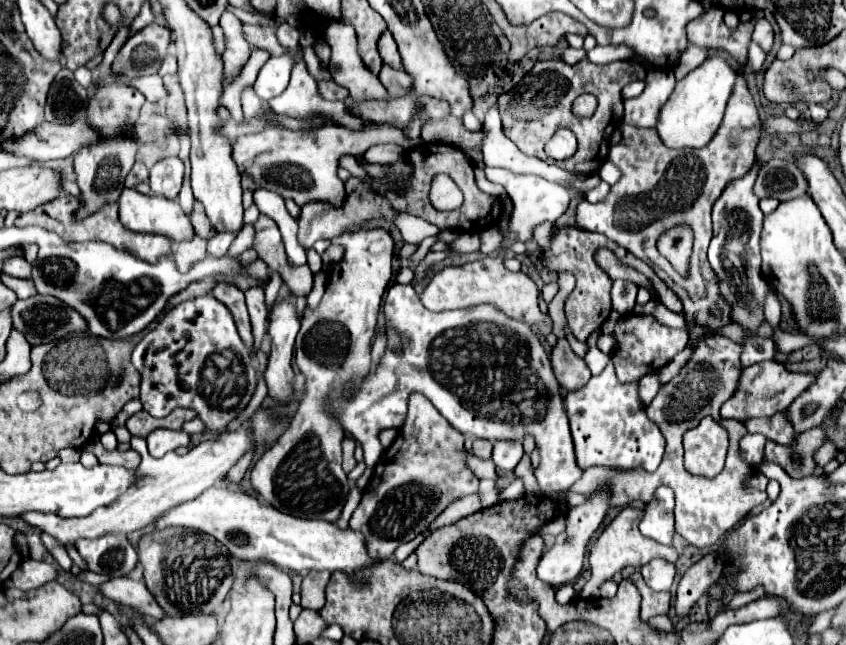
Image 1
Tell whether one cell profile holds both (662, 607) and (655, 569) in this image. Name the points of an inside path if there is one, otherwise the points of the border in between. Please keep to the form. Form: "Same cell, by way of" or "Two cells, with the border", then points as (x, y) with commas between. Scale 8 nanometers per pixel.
Two cells, with the border (639, 570), (641, 572), (641, 575), (644, 577), (645, 583), (648, 584), (648, 586), (652, 588), (652, 590), (655, 590), (656, 592), (670, 591)

